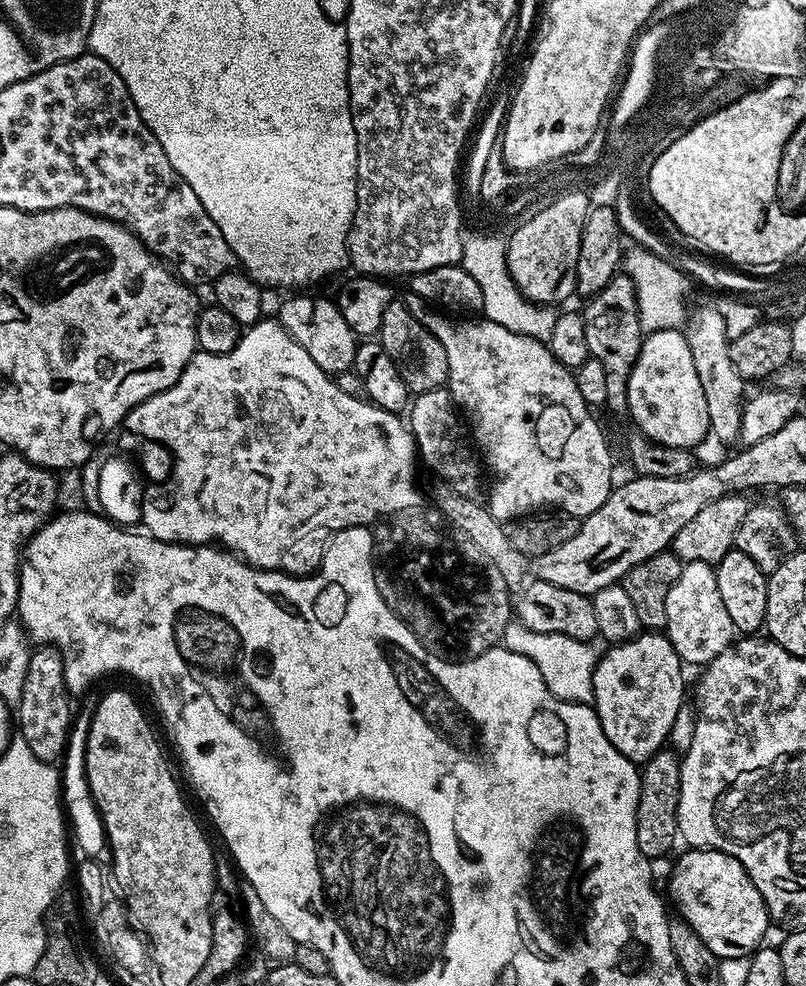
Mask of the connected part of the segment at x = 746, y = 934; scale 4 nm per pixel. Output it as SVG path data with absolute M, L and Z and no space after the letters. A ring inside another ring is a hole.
M713 848L684 850L672 868L668 896L670 904L672 899L680 911L679 919L685 920L720 960L751 957L768 932L768 907L762 894L758 894L758 886L737 860Z

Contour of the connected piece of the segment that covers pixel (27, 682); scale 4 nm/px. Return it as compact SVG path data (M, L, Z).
M40 646L29 655L28 673L24 679L22 686L22 694L18 701L20 707L20 732L19 739L26 742L26 746L30 746L30 750L34 750L34 754L38 754L38 758L47 764L59 761L65 755L68 746L68 733L74 719L74 700L70 695L66 686L66 678L64 677L64 659L58 649L51 646Z

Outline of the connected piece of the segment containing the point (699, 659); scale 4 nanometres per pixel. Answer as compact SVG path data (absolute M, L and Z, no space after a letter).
M706 562L684 564L678 582L670 586L670 595L666 597L666 635L685 665L706 665L734 642L737 630L734 622L730 622L722 594L718 594L718 578L713 565Z

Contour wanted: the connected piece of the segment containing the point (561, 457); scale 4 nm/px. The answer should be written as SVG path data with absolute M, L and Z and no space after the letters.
M411 294L405 296L402 303L410 310L410 314L414 314L414 318L418 318L418 322L422 322L422 326L426 326L426 330L430 330L430 334L434 334L434 338L438 338L438 342L442 342L442 350L446 350L446 366L448 367L446 387L449 394L452 395L452 401L466 413L466 420L470 425L470 435L475 447L478 449L487 471L488 468L492 471L492 489L488 492L486 507L488 511L494 514L496 521L504 522L504 520L508 520L507 522L512 522L525 514L532 514L537 510L547 508L559 510L561 513L568 513L579 518L589 516L594 510L598 510L598 506L602 506L602 502L606 502L606 498L612 493L614 487L614 479L612 480L612 452L608 449L608 440L604 437L604 432L600 429L599 422L592 417L593 409L584 401L582 394L578 394L575 375L565 364L558 362L558 358L554 358L554 354L548 348L547 343L543 340L536 340L526 334L518 334L517 332L506 330L506 326L498 326L498 322L487 318L460 318L457 319L460 321L455 324L452 321L455 319L426 306L426 302L420 296Z

